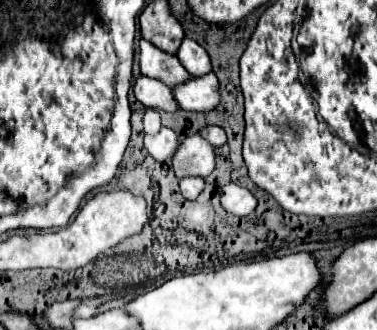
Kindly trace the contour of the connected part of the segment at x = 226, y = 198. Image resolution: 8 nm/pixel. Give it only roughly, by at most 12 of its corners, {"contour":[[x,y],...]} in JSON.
{"contour":[[235,183],[221,189],[221,205],[231,215],[247,217],[257,199]]}

